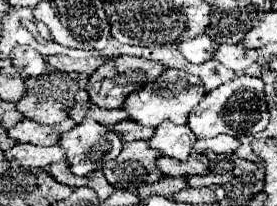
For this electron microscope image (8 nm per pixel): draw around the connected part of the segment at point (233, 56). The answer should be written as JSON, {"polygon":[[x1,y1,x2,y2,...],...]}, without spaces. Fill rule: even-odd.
{"polygon":[[217,45,213,59,225,65,227,69,243,71,257,61,257,51,245,51,245,47,241,45]]}

